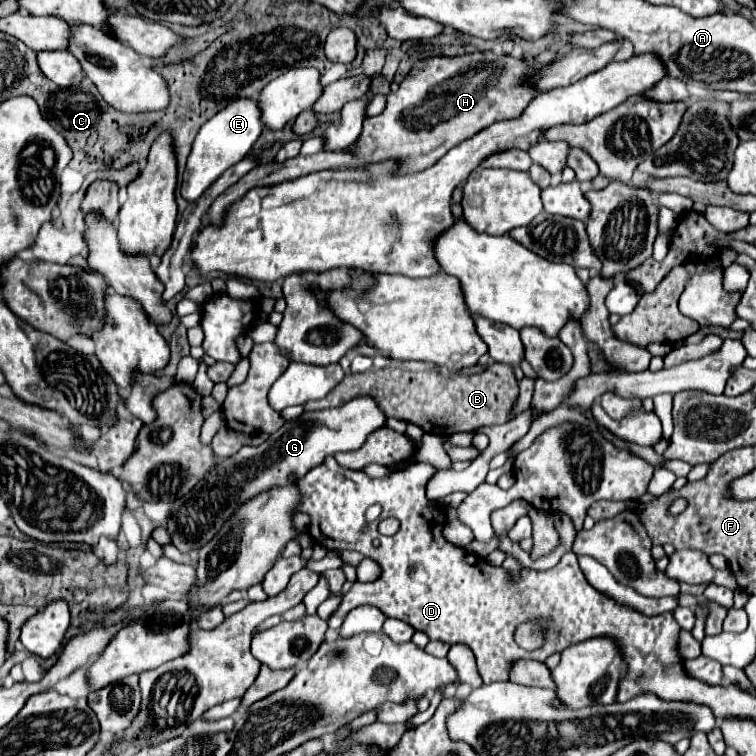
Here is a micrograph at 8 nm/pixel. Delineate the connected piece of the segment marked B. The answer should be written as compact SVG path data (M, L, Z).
M491 364L485 372L481 374L455 374L453 378L445 378L435 370L425 370L425 372L409 372L401 368L385 368L385 370L367 370L363 374L347 374L341 384L365 384L365 394L371 392L371 396L377 398L377 406L381 406L387 416L421 416L417 424L421 428L435 428L435 430L451 430L453 432L475 432L483 426L495 426L495 424L505 424L511 418L513 406L517 402L519 386L517 378L511 370L511 366L505 364Z

